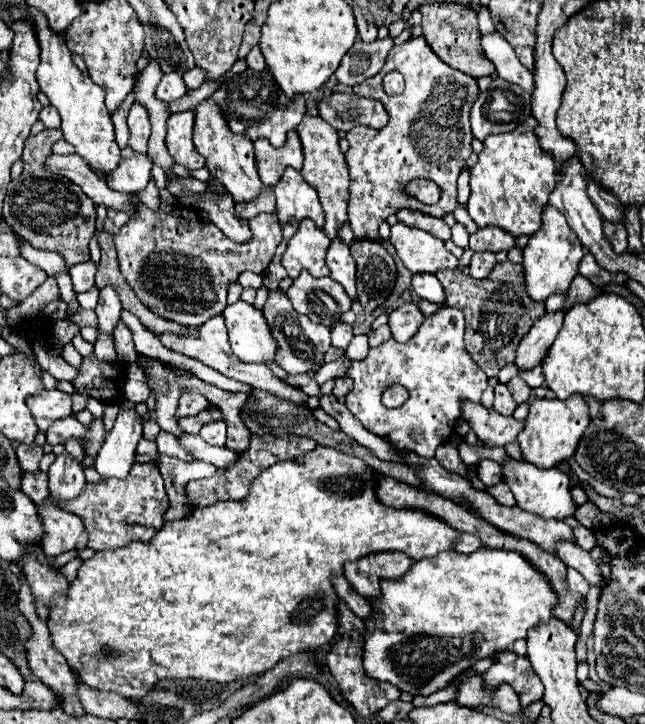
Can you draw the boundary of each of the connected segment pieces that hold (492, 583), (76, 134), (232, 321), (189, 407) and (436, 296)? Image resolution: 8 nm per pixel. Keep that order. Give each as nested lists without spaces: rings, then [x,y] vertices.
[[[482,548],[472,554],[440,552],[432,558],[424,558],[424,560],[414,562],[412,568],[408,570],[408,574],[402,576],[400,580],[382,580],[380,586],[382,586],[382,598],[372,602],[374,616],[372,616],[372,620],[366,622],[368,634],[366,634],[366,644],[364,644],[364,670],[368,672],[370,678],[384,680],[384,682],[396,684],[400,690],[406,690],[410,694],[424,694],[424,696],[428,696],[440,688],[446,688],[458,674],[462,674],[462,670],[474,666],[478,660],[490,656],[492,652],[498,652],[500,648],[510,648],[516,640],[526,638],[528,630],[532,630],[532,628],[536,628],[536,624],[552,618],[552,608],[558,604],[558,596],[552,590],[552,584],[548,584],[546,576],[536,566],[532,566],[532,562],[528,562],[526,556],[522,556],[520,552],[506,552],[506,550],[492,550],[492,548],[490,550]]]
[[[26,6],[26,8],[12,10],[12,16],[32,18],[32,22],[34,22],[34,28],[36,28],[36,34],[40,40],[40,48],[42,48],[40,66],[36,72],[38,84],[40,84],[42,92],[50,98],[50,104],[62,116],[64,140],[76,148],[76,154],[82,156],[94,172],[102,172],[104,176],[108,176],[108,172],[112,172],[112,168],[116,168],[116,164],[120,160],[120,148],[114,138],[114,124],[112,124],[110,112],[104,106],[104,90],[100,86],[96,86],[88,74],[80,72],[74,66],[72,52],[68,50],[64,38],[50,30],[46,16],[42,12]]]
[[[236,302],[226,306],[224,316],[232,352],[242,362],[274,362],[278,344],[260,310],[248,302]]]
[[[184,392],[180,396],[180,406],[176,410],[176,418],[182,416],[190,416],[190,414],[198,414],[202,410],[208,410],[212,404],[198,392]]]
[[[416,274],[412,278],[412,288],[420,298],[426,298],[438,308],[444,306],[444,288],[438,284],[438,278],[434,274]]]

